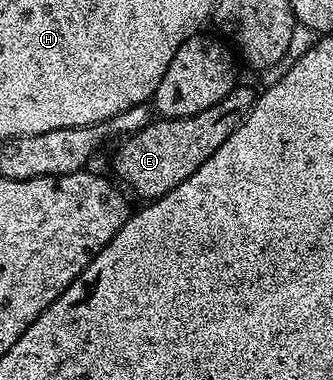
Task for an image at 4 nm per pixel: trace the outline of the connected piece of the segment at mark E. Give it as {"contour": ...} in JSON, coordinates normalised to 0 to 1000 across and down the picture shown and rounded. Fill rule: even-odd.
{"contour":[[[721,218],[685,242],[679,261],[655,261],[643,282],[595,292],[595,303],[447,316],[438,334],[363,368],[372,374],[336,424],[345,474],[363,489],[387,487],[414,516],[444,518],[432,524],[495,518],[511,500],[535,492],[535,482],[571,471],[571,461],[583,461],[583,450],[595,450],[595,439],[607,439],[607,429],[619,429],[619,418],[631,418],[631,408],[643,408],[679,366],[691,366],[700,345],[733,321],[760,263],[763,245]]]}

